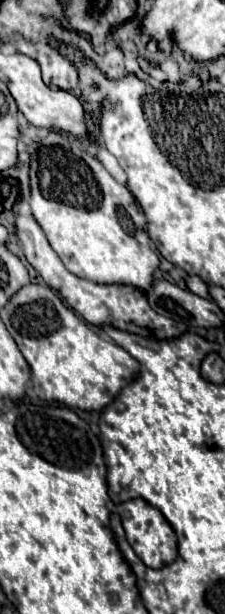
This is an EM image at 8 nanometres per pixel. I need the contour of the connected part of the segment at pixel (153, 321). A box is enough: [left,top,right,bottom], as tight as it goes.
[16,215,188,339]

